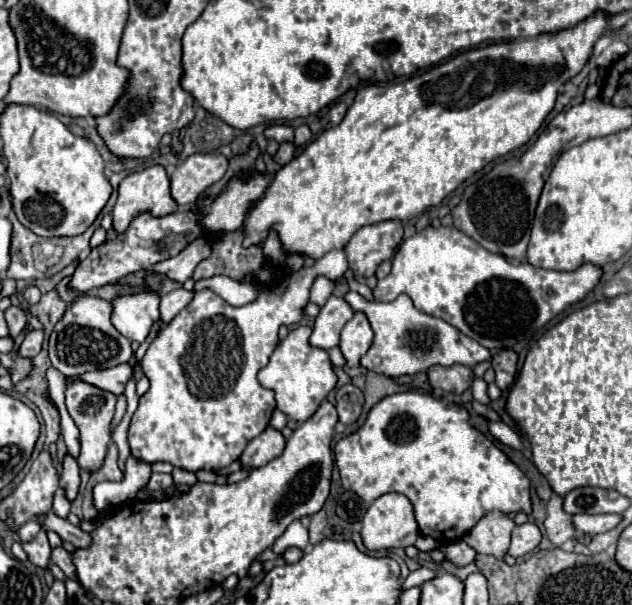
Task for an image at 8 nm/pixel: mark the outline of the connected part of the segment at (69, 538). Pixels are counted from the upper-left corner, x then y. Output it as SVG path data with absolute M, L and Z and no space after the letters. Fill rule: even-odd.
M53 512L47 514L47 518L43 522L43 530L57 532L65 542L71 542L77 548L89 548L89 544L91 544L89 532L83 532L79 526L73 526L69 520L57 518Z

